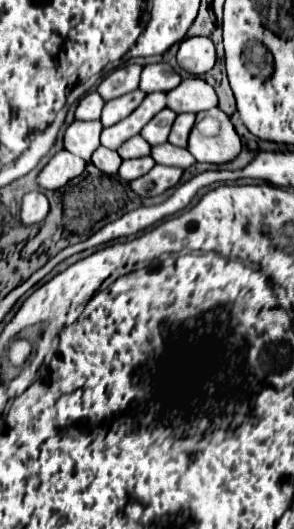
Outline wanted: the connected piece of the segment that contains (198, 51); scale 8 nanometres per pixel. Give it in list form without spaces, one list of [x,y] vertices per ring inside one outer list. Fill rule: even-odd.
[[[188,37],[180,43],[176,61],[184,71],[192,75],[204,75],[216,63],[214,43],[208,37]]]

